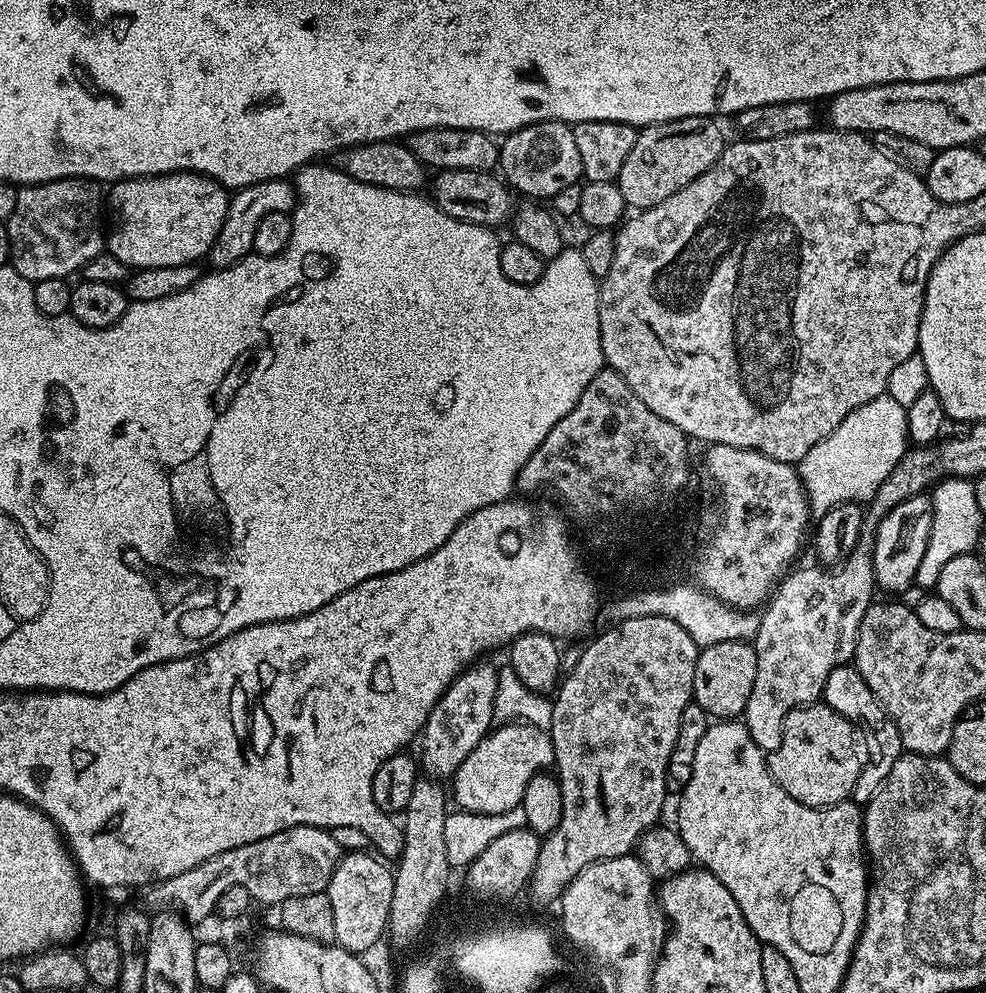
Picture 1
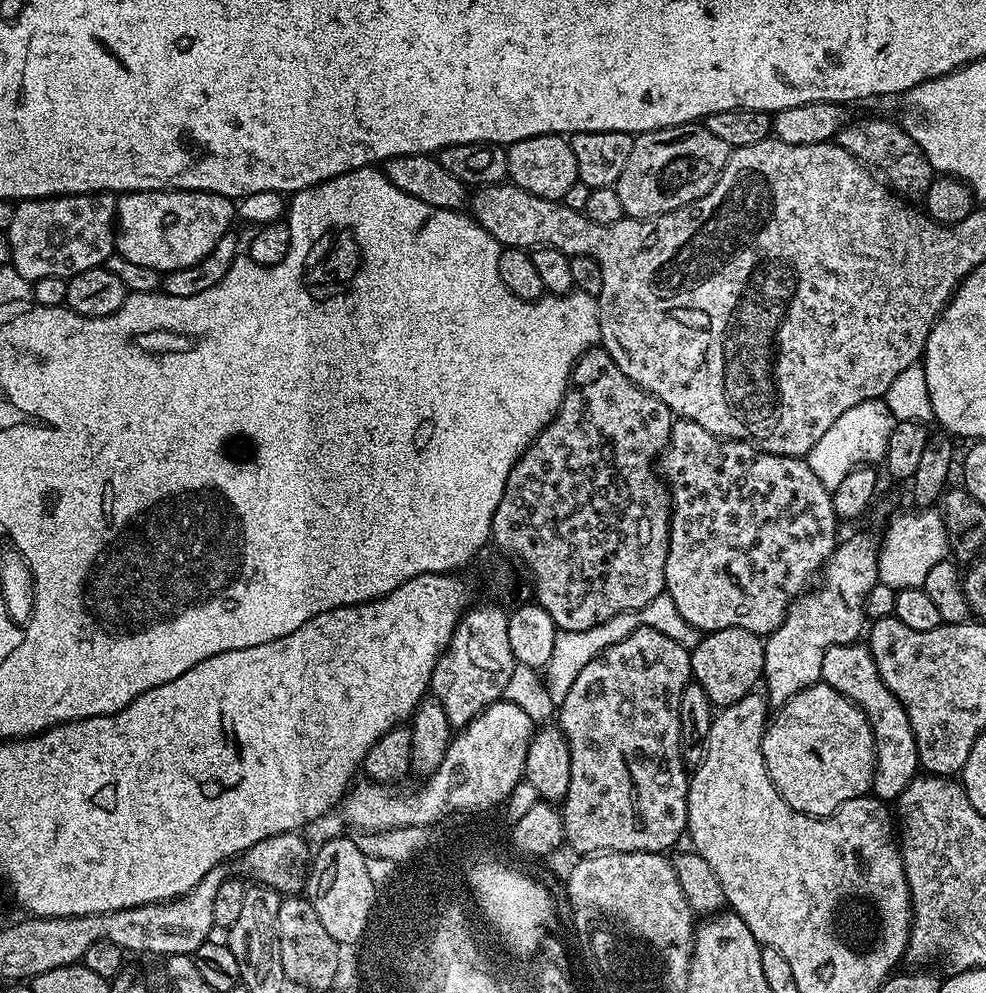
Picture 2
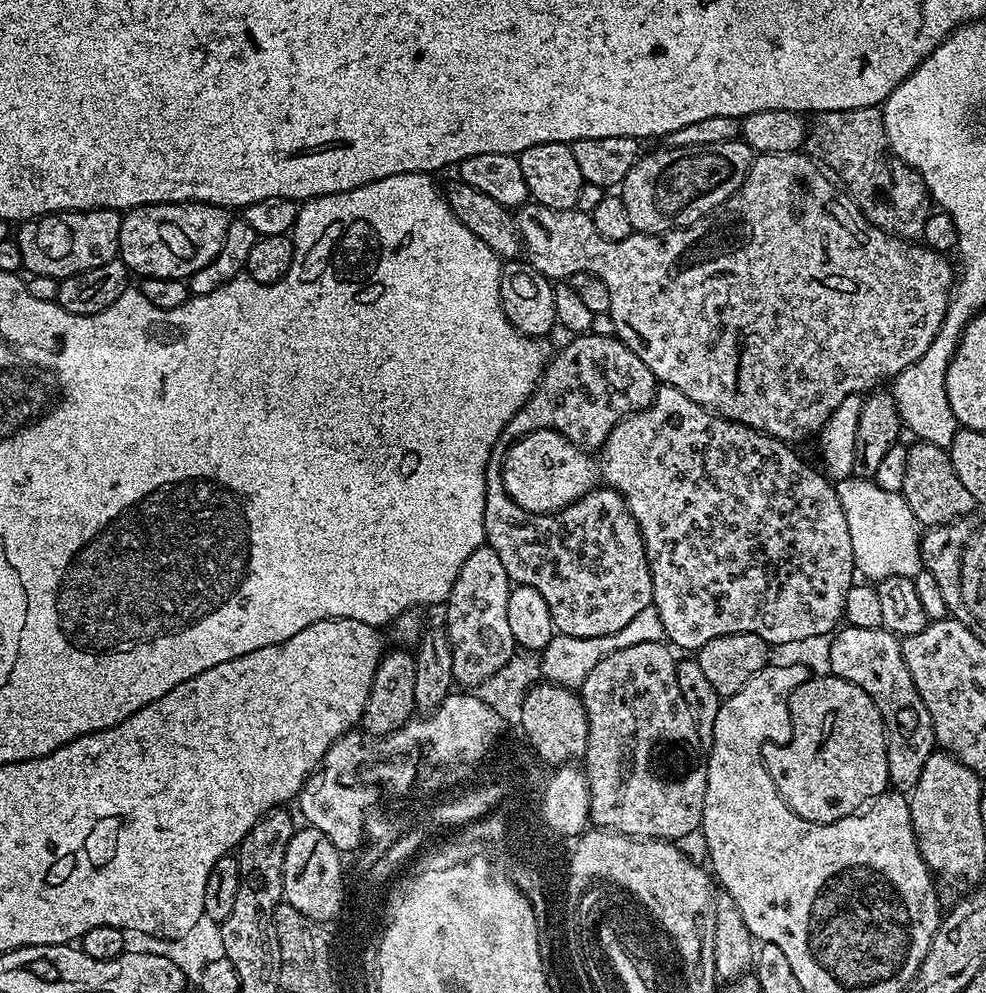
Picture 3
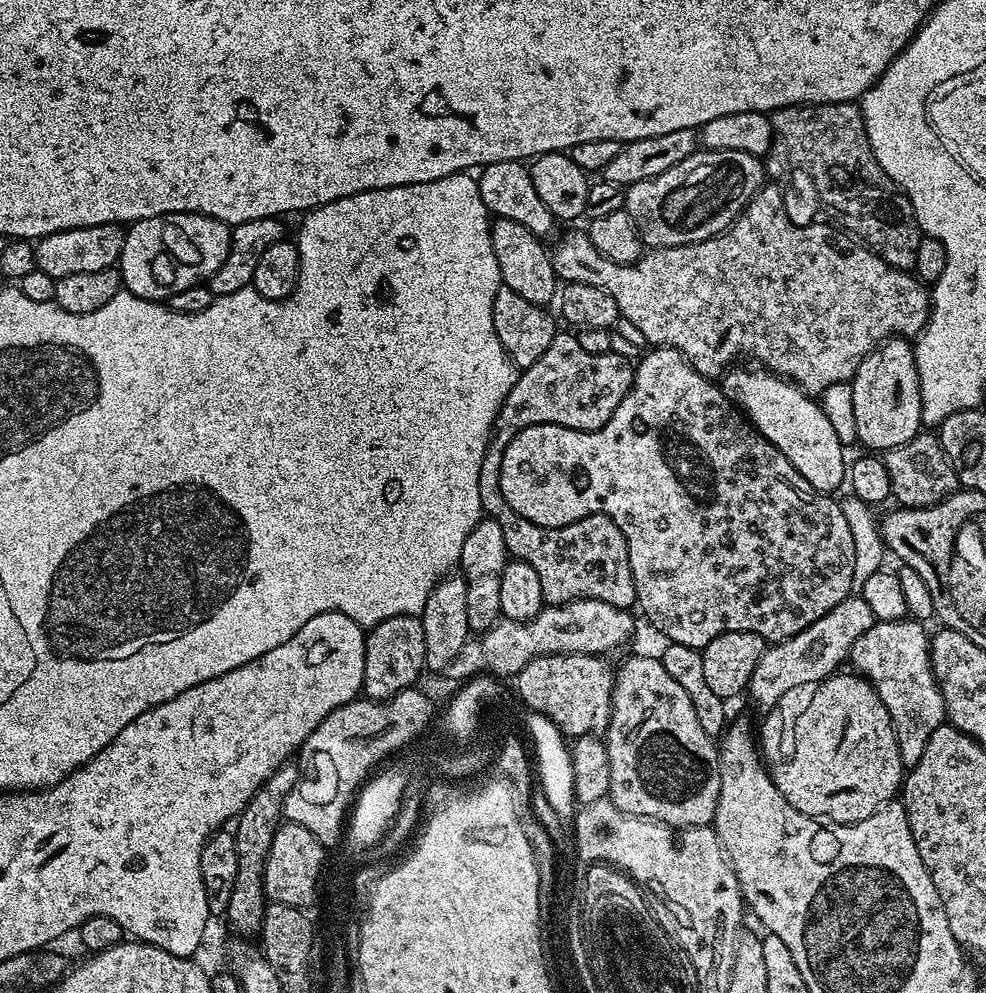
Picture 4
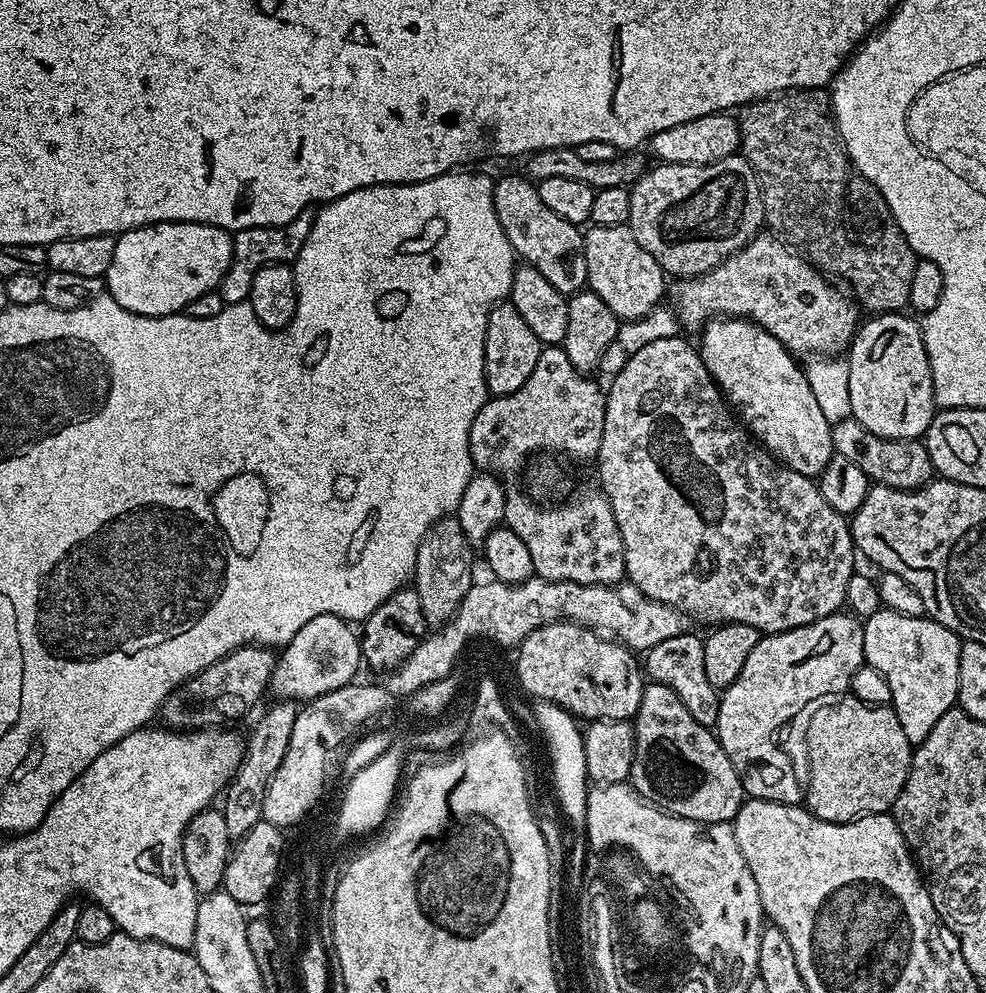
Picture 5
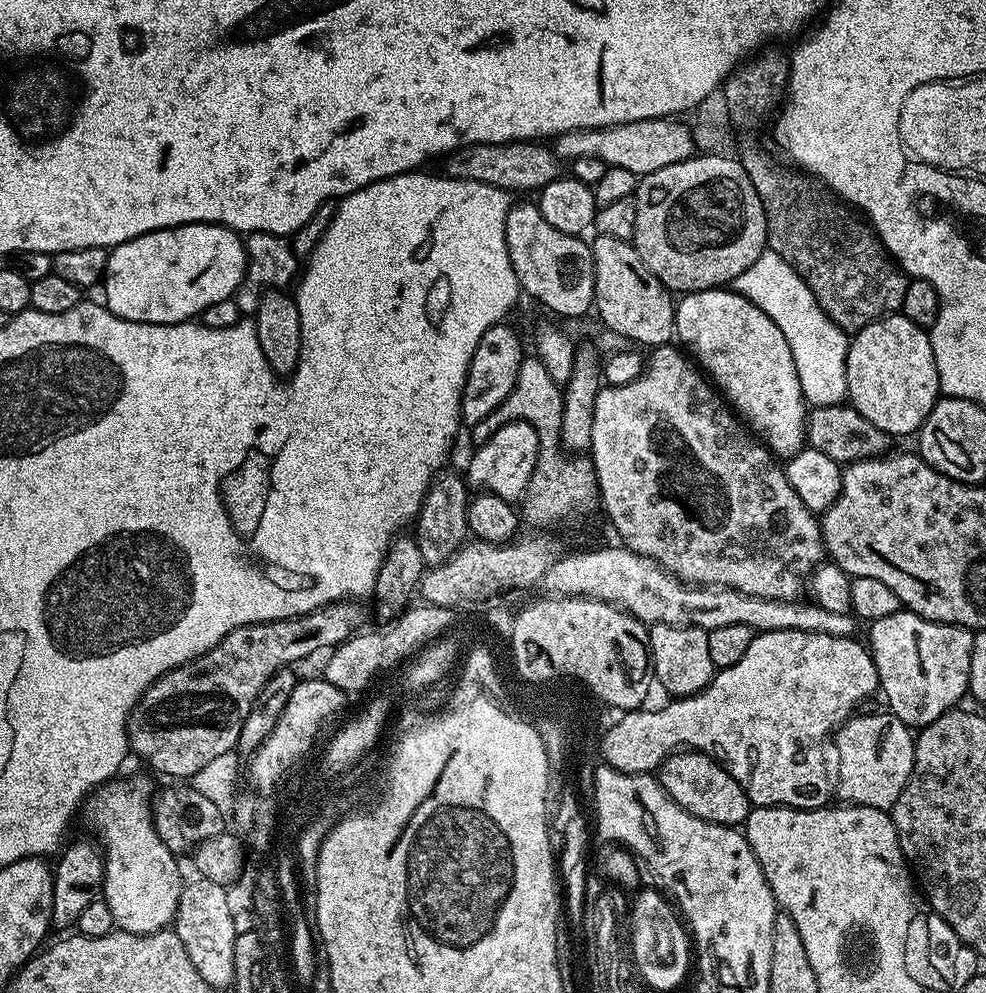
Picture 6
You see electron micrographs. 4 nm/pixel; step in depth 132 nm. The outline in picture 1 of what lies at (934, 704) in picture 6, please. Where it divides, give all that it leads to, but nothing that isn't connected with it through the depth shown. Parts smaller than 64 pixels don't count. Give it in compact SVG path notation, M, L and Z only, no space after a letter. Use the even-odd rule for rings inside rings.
M851 663L840 664L834 670L830 670L822 700L835 712L842 713L858 729L862 737L862 752L866 759L860 765L858 782L854 786L851 799L863 806L870 798L874 798L874 794L878 794L890 770L894 770L894 762L898 762L898 758L904 752L900 731L888 716L888 711L878 702L874 690L866 686L862 674Z

